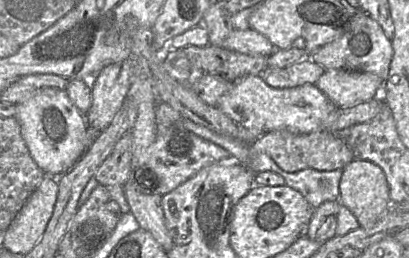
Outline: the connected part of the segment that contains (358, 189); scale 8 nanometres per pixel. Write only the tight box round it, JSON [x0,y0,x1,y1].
[339,159,390,228]

